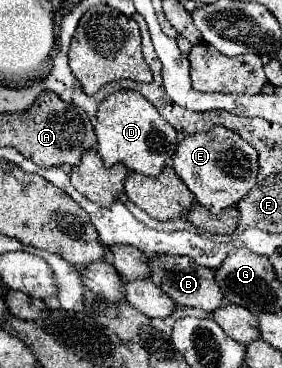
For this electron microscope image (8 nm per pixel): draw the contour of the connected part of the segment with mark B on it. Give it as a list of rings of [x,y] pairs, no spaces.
[[[150,256],[150,282],[162,288],[176,306],[192,306],[202,308],[206,312],[214,312],[222,304],[222,292],[214,282],[214,272],[206,266],[194,264],[188,256]]]

